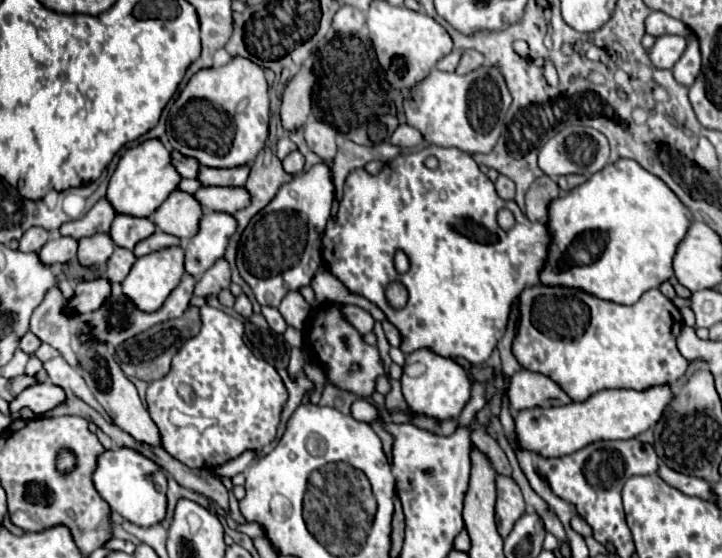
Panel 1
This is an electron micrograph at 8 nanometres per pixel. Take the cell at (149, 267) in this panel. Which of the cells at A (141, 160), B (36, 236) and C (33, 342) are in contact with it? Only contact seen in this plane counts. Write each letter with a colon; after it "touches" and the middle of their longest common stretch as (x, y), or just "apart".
A: apart
B: apart
C: apart

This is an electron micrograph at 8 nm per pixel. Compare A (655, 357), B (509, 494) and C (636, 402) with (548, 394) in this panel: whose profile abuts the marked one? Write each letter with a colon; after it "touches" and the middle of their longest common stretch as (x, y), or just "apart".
A: touches (550, 379)
B: apart
C: touches (543, 407)

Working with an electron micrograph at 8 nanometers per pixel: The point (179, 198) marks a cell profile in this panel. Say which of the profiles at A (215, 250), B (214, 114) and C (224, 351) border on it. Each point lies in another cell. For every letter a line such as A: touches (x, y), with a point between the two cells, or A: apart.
A: touches (197, 227)
B: apart
C: apart

